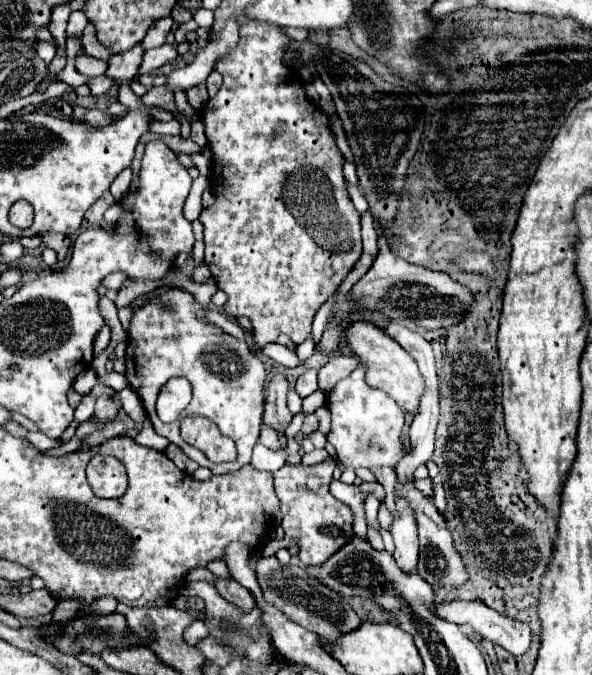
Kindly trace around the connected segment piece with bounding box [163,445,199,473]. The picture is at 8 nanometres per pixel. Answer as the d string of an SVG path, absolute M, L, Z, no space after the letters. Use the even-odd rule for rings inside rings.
M167 445L167 449L165 449L163 453L165 453L181 471L185 471L185 473L193 473L193 471L199 467L199 465L197 465L195 461L191 461L177 445Z

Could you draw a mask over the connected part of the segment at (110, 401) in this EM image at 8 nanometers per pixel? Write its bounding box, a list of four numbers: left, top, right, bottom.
[95,395,119,420]

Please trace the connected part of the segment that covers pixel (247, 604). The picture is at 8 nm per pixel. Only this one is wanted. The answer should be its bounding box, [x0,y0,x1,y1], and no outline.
[215,577,255,609]

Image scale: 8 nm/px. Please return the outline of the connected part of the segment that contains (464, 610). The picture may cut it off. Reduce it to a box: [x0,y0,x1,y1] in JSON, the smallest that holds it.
[435,599,531,655]

